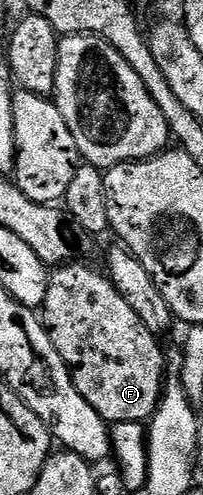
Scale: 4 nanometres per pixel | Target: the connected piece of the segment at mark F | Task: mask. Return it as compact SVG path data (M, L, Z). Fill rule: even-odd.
M68 261L50 271L45 300L41 307L43 327L49 332L49 340L53 340L53 348L61 352L61 360L71 369L71 379L85 396L94 410L109 424L116 422L150 423L159 406L159 399L165 385L163 374L163 350L159 347L160 339L129 308L125 296L117 292L110 277L102 269L94 270L83 262Z

